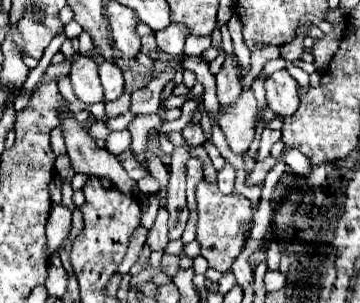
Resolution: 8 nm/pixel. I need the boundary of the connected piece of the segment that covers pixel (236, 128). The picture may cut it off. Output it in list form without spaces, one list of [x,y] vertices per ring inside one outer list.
[[[253,91],[241,93],[241,101],[229,113],[219,111],[219,125],[227,137],[227,143],[233,153],[243,155],[249,149],[249,143],[255,135],[257,123],[257,103]]]

